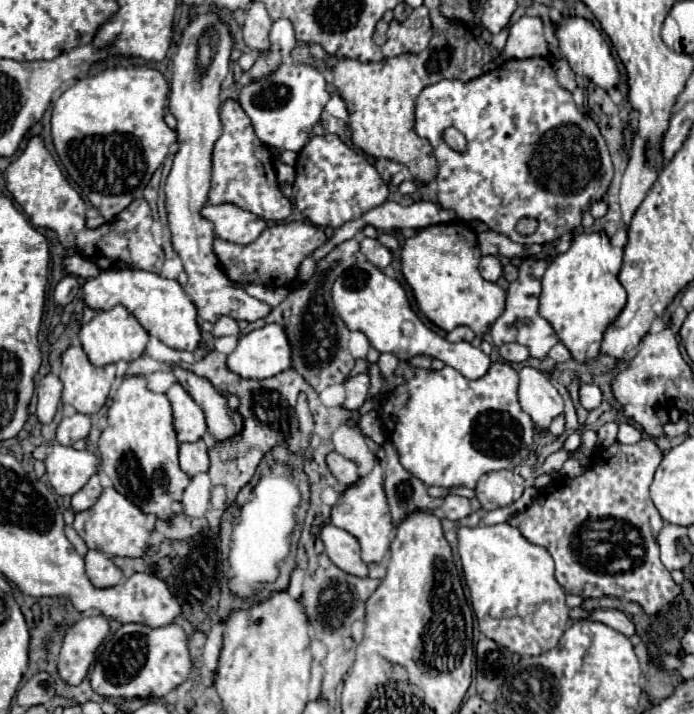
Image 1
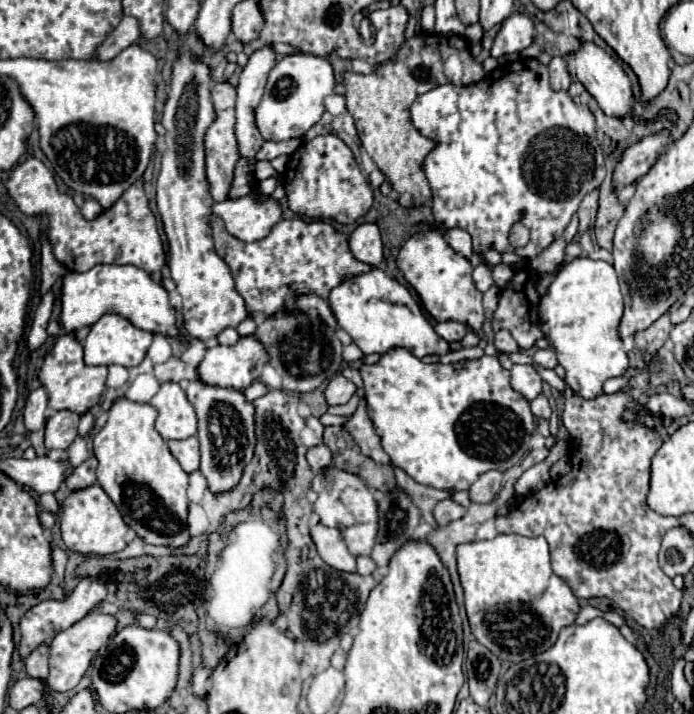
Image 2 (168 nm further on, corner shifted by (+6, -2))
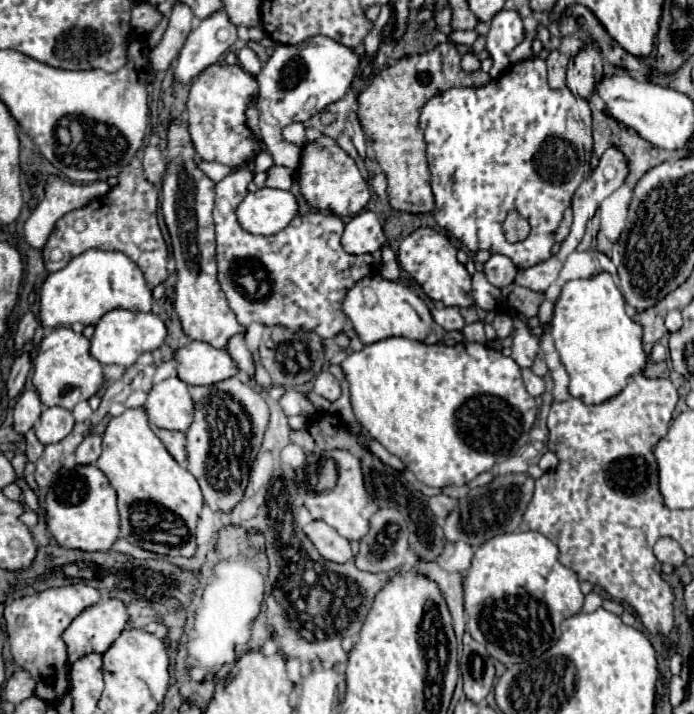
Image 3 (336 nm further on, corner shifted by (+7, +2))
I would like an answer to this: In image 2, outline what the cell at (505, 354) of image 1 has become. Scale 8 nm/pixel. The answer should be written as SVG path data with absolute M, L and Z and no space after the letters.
M499 330L497 334L495 334L495 348L497 350L501 350L501 352L507 352L507 354L511 354L511 352L517 352L519 350L519 346L517 346L517 342L515 342L515 338L507 332L507 330Z

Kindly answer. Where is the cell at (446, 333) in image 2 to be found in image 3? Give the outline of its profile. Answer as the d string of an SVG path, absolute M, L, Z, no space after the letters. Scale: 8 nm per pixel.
M442 306L440 308L434 308L432 310L432 318L444 330L462 330L464 328L464 320L462 320L458 308L442 308Z

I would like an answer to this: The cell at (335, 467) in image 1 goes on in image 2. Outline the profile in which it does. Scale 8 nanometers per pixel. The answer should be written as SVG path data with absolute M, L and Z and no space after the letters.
M317 444L307 450L307 462L315 472L319 472L319 470L331 466L331 450L325 444Z

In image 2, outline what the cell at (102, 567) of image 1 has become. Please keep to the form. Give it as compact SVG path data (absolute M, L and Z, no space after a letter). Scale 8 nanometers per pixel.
M83 578L83 580L79 580L75 590L65 600L43 600L43 602L35 604L33 608L29 608L19 622L19 628L21 628L19 654L21 654L21 658L27 658L41 644L49 646L55 634L59 634L59 632L67 630L69 626L73 626L75 622L79 622L87 612L91 612L99 602L103 602L105 596L107 596L105 584L91 580L91 578Z

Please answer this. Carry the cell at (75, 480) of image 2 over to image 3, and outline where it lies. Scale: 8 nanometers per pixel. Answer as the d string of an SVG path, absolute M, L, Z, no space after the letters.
M90 434L78 448L76 448L76 464L78 466L88 466L88 464L94 464L98 458L100 458L100 444L102 444L102 438L96 436L96 434Z

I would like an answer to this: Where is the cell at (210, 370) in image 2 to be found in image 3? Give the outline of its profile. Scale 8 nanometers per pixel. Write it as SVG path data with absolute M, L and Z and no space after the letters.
M190 342L180 348L174 358L180 362L178 378L192 386L216 384L240 372L224 348L214 348L206 342Z

